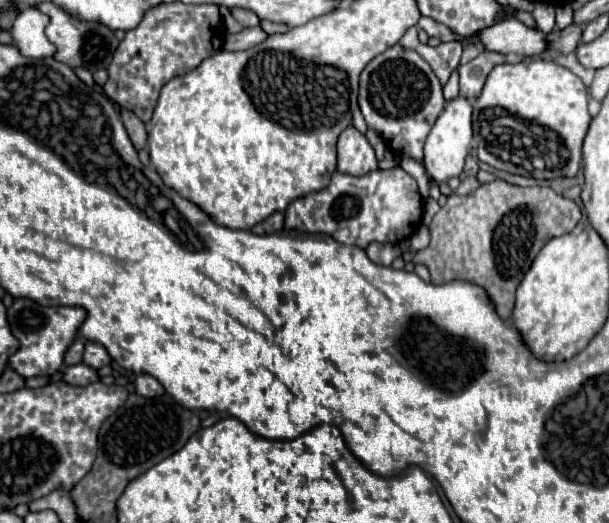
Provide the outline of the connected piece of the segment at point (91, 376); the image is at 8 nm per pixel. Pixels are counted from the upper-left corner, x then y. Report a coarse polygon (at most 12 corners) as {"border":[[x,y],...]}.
{"border":[[84,363],[64,369],[70,385],[90,385],[100,379],[98,371]]}

